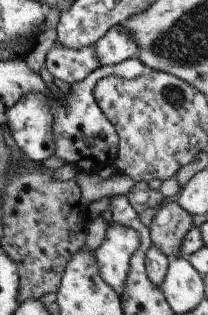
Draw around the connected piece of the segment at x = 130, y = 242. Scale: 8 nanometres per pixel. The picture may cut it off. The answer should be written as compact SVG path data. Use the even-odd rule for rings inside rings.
M108 223L104 241L95 251L100 275L108 285L119 293L123 292L130 271L130 258L139 246L139 233L134 228Z

